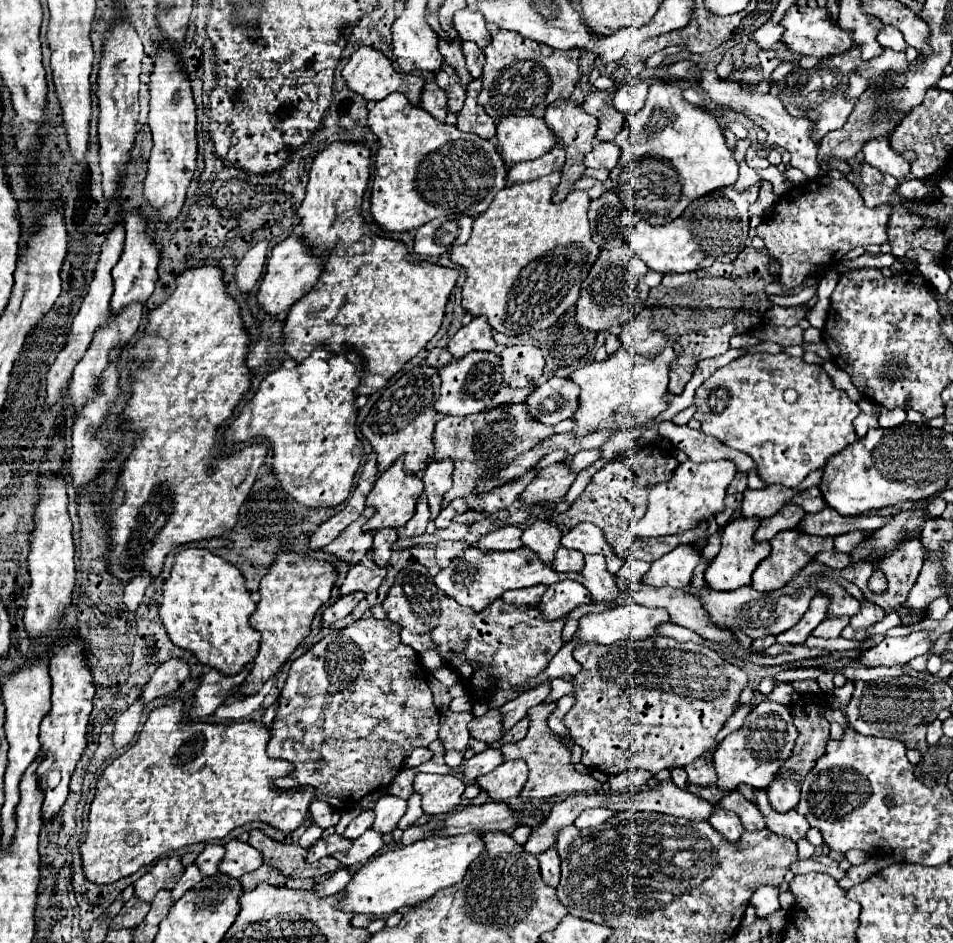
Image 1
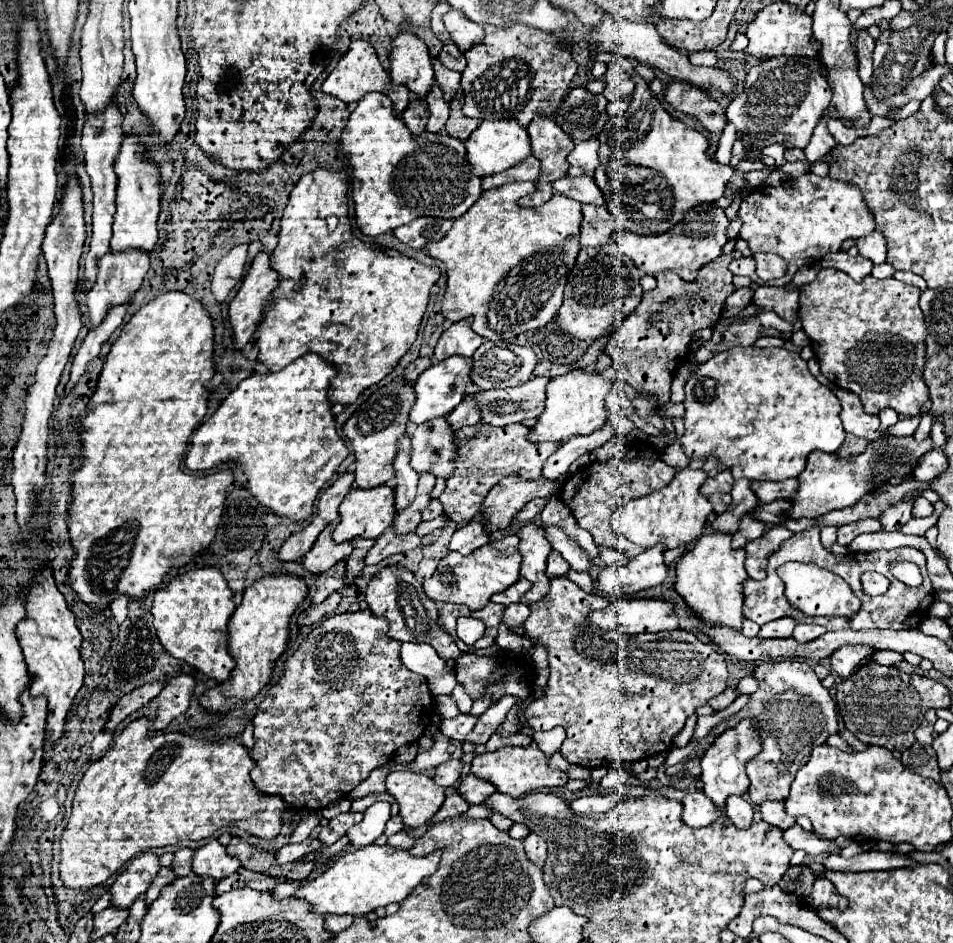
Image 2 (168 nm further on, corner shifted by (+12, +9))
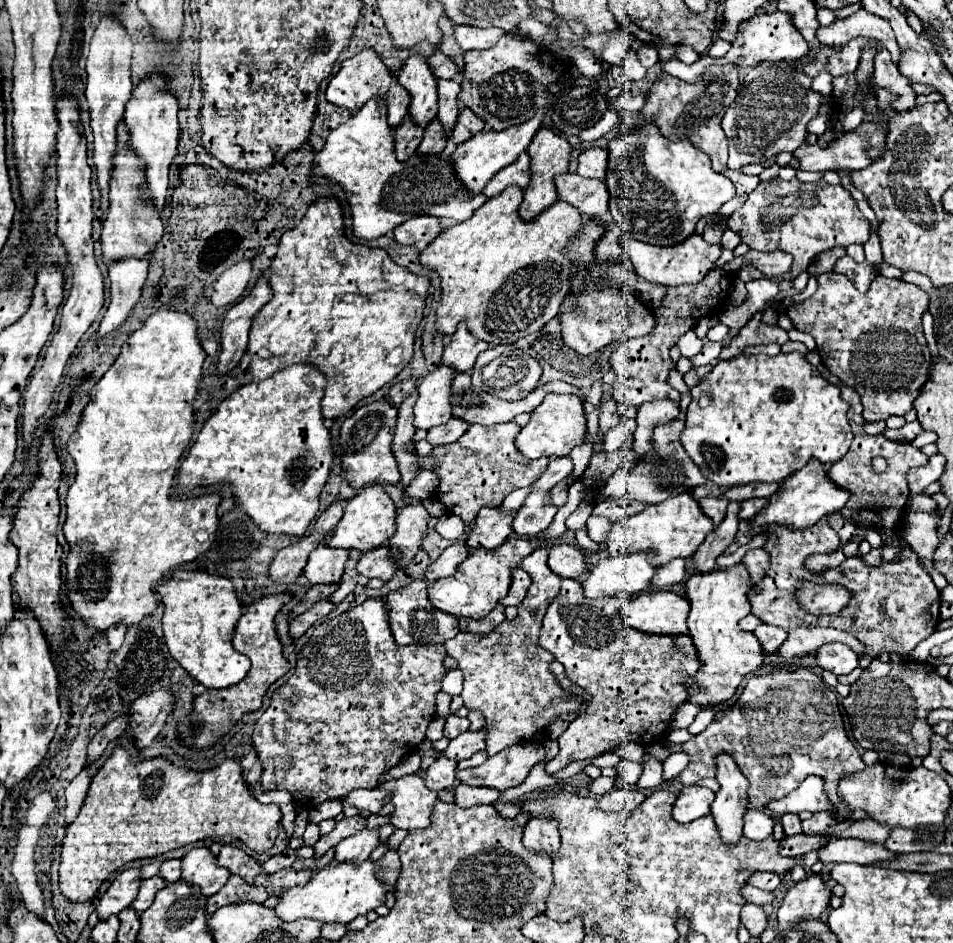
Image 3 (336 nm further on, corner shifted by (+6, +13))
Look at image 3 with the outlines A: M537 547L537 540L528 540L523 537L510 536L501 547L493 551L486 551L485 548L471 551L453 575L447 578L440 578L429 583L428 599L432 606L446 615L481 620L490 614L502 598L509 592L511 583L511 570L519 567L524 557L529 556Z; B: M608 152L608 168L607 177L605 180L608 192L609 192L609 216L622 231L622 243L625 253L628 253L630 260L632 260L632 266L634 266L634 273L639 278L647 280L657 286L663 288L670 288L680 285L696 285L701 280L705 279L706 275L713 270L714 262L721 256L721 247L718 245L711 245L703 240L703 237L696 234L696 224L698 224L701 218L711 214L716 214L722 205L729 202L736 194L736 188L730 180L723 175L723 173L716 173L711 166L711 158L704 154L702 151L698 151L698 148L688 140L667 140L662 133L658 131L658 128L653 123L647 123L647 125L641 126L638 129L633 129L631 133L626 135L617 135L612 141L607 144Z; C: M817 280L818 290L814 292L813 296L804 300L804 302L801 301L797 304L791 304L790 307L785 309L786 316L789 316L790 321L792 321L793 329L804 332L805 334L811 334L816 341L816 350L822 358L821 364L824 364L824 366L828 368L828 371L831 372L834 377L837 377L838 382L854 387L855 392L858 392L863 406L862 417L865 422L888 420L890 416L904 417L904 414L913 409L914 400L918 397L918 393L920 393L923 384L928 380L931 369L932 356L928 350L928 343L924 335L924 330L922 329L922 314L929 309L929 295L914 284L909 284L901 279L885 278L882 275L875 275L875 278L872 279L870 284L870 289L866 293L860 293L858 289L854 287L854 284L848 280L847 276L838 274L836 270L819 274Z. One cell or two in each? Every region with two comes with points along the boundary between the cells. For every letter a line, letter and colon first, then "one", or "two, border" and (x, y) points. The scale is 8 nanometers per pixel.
A: one
B: two, border (695, 234), (686, 237), (672, 246), (654, 245), (626, 236), (623, 237)
C: one

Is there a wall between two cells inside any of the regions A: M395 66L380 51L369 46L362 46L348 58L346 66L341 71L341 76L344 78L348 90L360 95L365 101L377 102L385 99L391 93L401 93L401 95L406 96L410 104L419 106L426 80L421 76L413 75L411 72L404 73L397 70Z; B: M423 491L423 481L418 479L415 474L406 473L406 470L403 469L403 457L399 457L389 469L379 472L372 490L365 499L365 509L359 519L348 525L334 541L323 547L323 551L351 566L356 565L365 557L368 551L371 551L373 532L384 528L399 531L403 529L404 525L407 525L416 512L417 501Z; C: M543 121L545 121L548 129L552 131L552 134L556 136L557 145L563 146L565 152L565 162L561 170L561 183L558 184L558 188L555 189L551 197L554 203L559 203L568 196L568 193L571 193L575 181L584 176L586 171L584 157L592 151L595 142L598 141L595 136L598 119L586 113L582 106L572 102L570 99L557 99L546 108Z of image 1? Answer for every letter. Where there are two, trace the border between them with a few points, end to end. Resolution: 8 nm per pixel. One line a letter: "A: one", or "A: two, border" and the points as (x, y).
A: one
B: two, border (365, 508), (369, 507), (374, 512), (362, 528), (366, 532), (372, 533)
C: one

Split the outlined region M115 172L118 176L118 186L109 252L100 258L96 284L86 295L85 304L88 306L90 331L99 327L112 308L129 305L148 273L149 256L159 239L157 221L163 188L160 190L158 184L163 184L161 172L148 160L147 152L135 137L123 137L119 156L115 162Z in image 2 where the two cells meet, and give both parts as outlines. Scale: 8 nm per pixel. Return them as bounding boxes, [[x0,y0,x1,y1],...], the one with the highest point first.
[[109,137,163,254],[85,250,150,331]]

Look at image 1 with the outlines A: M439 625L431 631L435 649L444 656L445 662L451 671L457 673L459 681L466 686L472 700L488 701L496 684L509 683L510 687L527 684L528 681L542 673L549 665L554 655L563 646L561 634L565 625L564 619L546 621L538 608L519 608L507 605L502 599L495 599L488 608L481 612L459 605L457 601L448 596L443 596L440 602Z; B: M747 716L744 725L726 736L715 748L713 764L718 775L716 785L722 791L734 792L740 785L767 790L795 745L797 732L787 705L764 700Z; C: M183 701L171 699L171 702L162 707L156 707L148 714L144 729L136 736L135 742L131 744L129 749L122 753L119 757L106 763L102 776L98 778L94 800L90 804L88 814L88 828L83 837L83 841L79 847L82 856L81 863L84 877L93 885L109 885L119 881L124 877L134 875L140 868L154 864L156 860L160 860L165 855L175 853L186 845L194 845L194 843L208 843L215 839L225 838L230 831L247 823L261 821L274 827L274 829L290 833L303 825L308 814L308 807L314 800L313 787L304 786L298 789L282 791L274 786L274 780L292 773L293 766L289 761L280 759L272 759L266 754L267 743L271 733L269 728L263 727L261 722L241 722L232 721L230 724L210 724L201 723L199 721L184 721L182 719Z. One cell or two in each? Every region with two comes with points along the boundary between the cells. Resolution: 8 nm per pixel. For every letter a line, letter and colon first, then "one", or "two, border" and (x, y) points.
A: one
B: one
C: one

